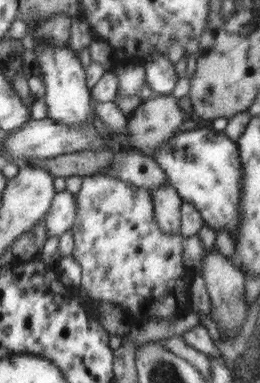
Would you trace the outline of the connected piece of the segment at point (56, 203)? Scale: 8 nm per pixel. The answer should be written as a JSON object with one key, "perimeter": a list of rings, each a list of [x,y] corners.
{"perimeter":[[[62,190],[56,192],[52,199],[52,209],[48,210],[44,225],[47,237],[59,237],[64,231],[71,229],[76,215],[76,194]]]}

